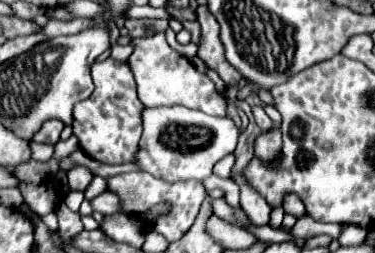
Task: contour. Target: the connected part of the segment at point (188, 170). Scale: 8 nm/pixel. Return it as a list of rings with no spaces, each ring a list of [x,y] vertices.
[[[155,107],[143,111],[143,137],[135,155],[135,165],[167,183],[201,179],[205,181],[213,165],[237,147],[239,129],[229,117],[209,117],[187,107]]]

